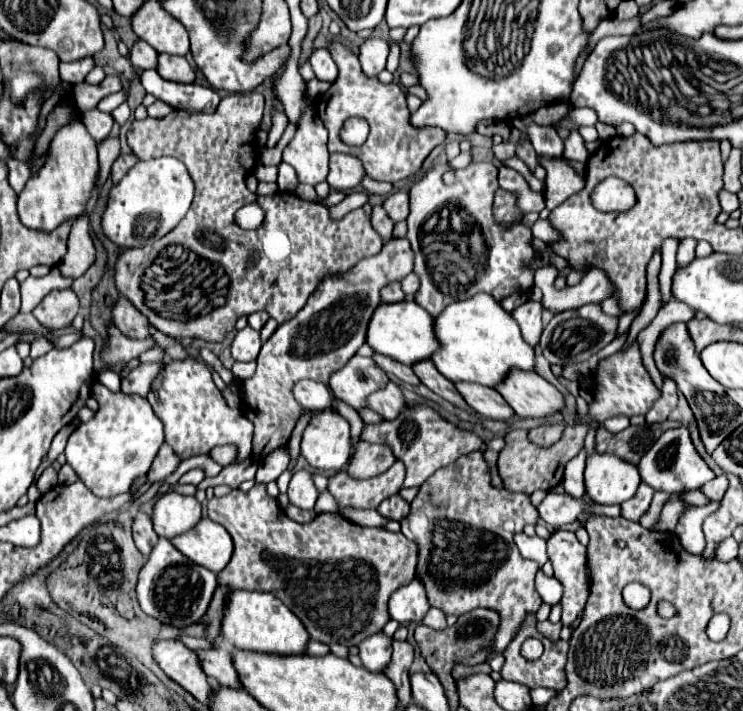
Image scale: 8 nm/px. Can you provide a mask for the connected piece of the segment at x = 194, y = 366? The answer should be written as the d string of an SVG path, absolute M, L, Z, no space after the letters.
M187 356L185 360L169 362L159 378L153 382L151 398L147 400L153 406L153 412L163 422L165 442L175 450L179 458L191 458L199 454L207 454L213 446L231 444L237 448L235 464L247 460L251 456L251 436L253 424L243 418L239 410L231 410L221 390L215 386L211 378L211 370L199 358Z

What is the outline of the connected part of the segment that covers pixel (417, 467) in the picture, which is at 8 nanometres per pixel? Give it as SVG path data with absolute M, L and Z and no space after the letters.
M407 406L399 414L399 418L395 418L395 420L365 426L361 438L365 442L387 444L393 450L395 458L399 458L405 464L407 474L405 474L403 488L413 488L413 486L419 488L439 468L447 466L447 464L453 464L459 456L465 456L465 454L469 454L473 450L479 450L481 444L483 444L479 436L475 436L473 432L455 428L453 424L443 420L435 410L431 410L427 406L417 406L417 408Z

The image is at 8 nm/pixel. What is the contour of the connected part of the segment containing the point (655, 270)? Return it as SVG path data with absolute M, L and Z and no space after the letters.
M655 254L647 266L647 300L643 304L643 310L632 322L622 350L627 349L636 340L639 332L657 316L659 308L663 304L661 290L659 290L659 270L661 270L661 254Z

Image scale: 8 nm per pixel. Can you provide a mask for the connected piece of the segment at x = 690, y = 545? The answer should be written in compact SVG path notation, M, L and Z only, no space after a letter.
M711 502L707 506L689 506L689 510L681 516L675 534L679 536L683 548L691 554L701 554L706 546L706 540L702 531L703 520L707 514L717 511L719 502Z

